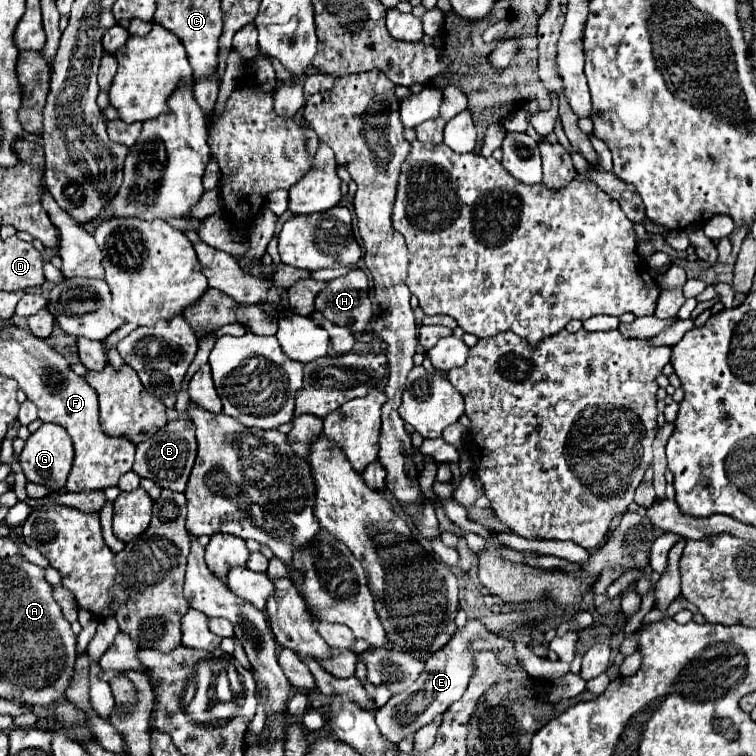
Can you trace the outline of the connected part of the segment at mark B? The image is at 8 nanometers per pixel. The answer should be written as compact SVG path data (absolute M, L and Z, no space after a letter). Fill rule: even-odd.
M177 419L163 425L155 435L151 435L147 441L141 441L137 445L133 471L139 477L147 477L155 481L159 487L167 487L171 491L183 493L187 485L187 477L191 473L191 467L195 463L197 455L197 439L195 439L195 423L191 419Z

